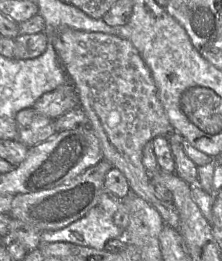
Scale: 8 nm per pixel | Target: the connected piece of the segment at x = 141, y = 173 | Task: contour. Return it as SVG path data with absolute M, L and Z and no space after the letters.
M67 26L54 30L50 42L77 91L88 125L99 139L103 159L124 174L131 192L152 206L165 224L178 229L180 219L174 203L155 195L150 185L150 173L142 162L144 144L157 136L169 136L174 130L159 100L151 70L138 50L130 40L119 35L81 31Z

